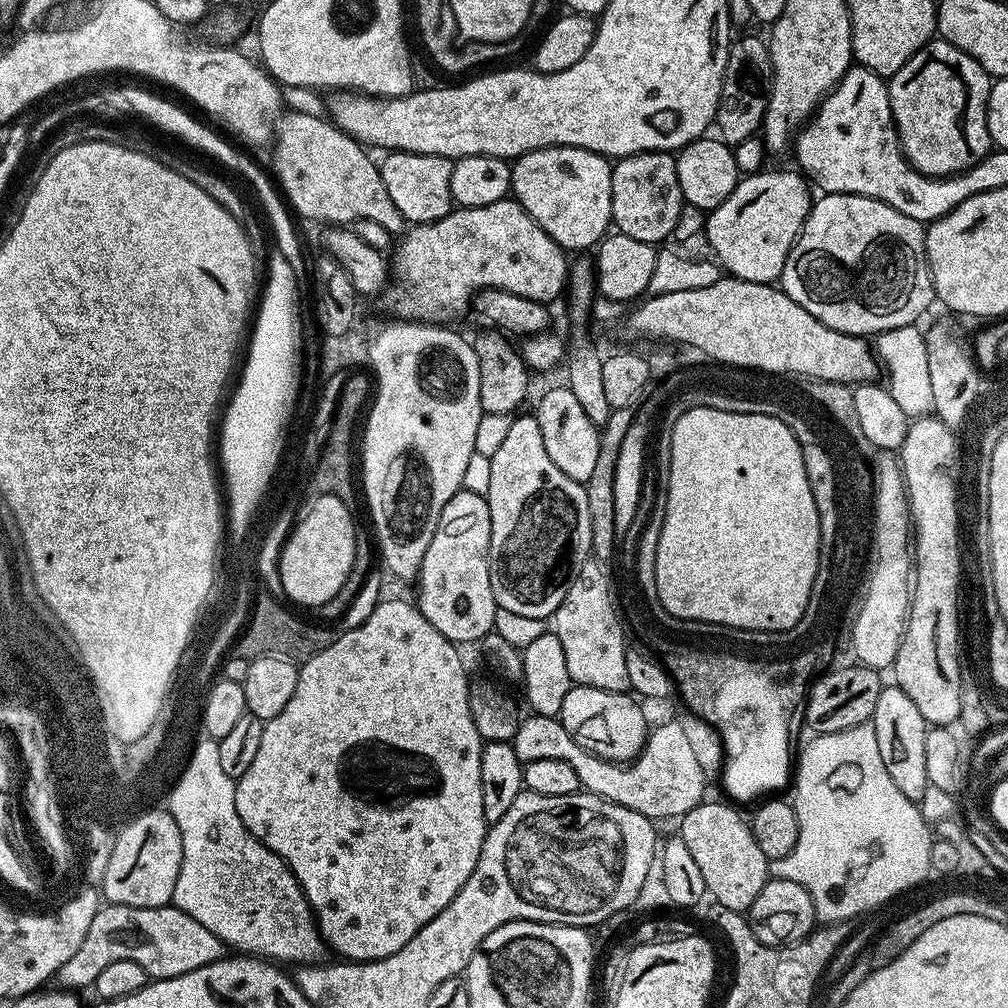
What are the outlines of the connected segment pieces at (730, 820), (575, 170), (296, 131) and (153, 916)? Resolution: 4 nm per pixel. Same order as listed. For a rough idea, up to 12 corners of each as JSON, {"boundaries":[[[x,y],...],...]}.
{"boundaries":[[[701,802],[678,835],[717,904],[741,914],[770,861],[749,821]],[[585,148],[515,157],[511,195],[565,250],[612,224],[612,164]],[[331,119],[274,125],[287,203],[328,226],[406,221],[377,161]],[[105,903],[57,970],[91,989],[110,962],[165,980],[225,959],[226,946],[175,906]]]}

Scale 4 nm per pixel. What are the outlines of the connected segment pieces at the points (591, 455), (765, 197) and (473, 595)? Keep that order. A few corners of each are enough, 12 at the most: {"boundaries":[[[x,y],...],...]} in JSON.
{"boundaries":[[[567,386],[534,409],[546,454],[585,484],[598,457],[598,426]],[[799,171],[745,175],[706,216],[729,277],[779,281],[814,203]],[[487,499],[446,502],[420,613],[457,646],[494,629]]]}

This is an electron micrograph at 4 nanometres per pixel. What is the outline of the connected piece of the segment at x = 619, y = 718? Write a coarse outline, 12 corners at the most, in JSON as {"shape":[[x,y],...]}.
{"shape":[[574,686],[558,718],[578,746],[631,762],[650,723],[631,695]]}

